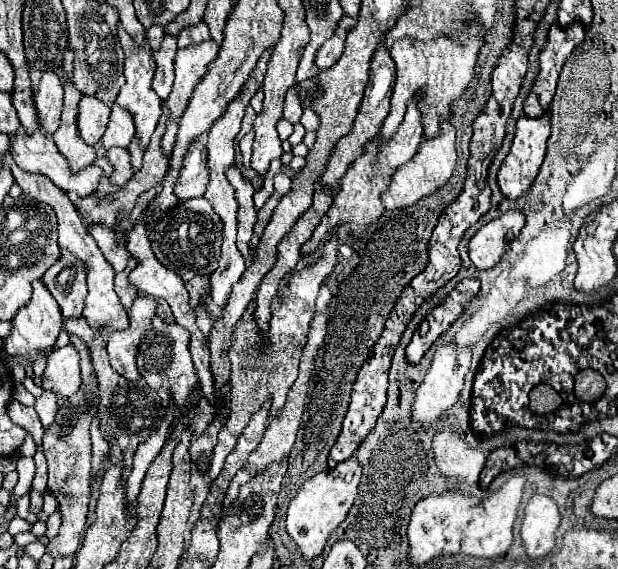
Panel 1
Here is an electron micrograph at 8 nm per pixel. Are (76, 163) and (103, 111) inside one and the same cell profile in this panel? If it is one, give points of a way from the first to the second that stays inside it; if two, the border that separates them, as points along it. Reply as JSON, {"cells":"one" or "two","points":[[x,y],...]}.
{"cells":"two","points":[[83,95],[83,98],[82,100],[80,100],[79,103],[79,133],[80,136],[83,138],[83,141],[86,141],[88,144],[94,145]]}

